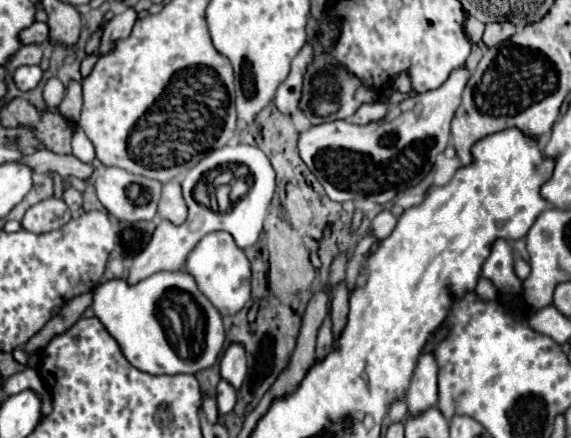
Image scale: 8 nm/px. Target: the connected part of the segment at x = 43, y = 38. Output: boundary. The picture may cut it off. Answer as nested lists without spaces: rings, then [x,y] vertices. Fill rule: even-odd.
[[[32,22],[24,32],[20,32],[20,44],[44,44],[48,42],[48,24]]]

